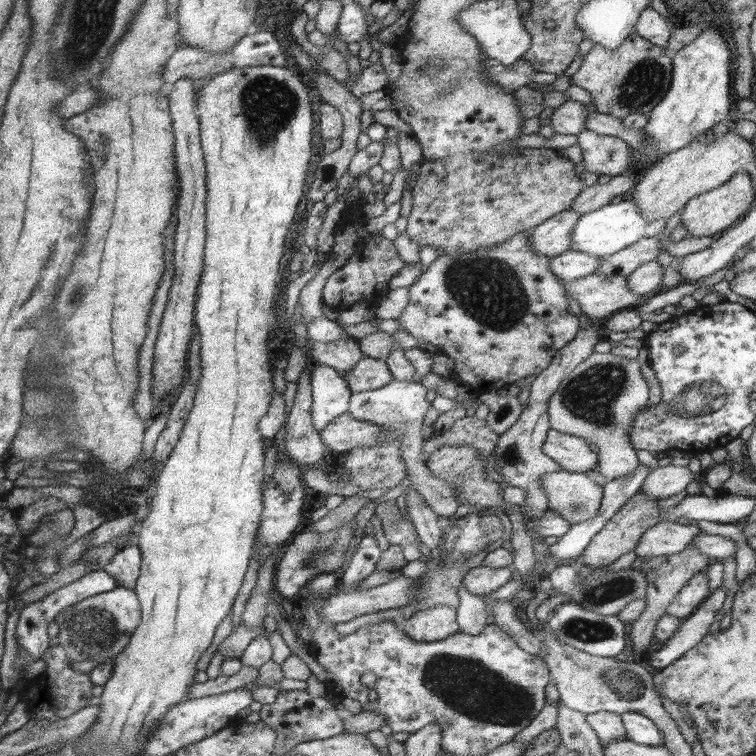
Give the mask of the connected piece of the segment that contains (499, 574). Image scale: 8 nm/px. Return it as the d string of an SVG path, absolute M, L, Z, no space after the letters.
M482 564L467 572L463 578L463 585L470 595L482 597L496 592L510 579L512 579L510 567L494 569Z

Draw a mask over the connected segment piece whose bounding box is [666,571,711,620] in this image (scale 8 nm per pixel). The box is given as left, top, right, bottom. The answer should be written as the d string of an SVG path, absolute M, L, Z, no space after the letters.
M706 571L697 572L680 589L678 595L666 610L666 614L684 620L692 616L710 594Z

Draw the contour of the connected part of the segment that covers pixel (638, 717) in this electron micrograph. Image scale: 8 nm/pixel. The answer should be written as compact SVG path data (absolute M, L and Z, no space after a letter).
M636 712L621 714L626 729L626 739L643 746L662 746L663 732L647 716Z

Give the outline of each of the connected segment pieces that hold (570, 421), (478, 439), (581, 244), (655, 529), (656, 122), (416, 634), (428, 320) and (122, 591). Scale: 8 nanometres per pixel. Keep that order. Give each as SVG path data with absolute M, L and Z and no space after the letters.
M592 353L561 382L550 397L548 416L551 428L585 438L596 446L599 459L598 473L607 481L632 475L640 462L632 448L629 430L635 416L646 408L648 384L640 372L636 359L627 359L612 353Z
M466 416L458 419L450 429L442 430L438 437L426 439L423 444L422 459L430 460L432 453L442 445L472 445L481 452L482 458L486 458L495 450L498 441L499 434L496 434L484 420L475 416Z
M630 198L618 203L610 203L594 212L583 214L574 225L569 246L571 250L579 250L590 256L607 257L619 250L628 248L638 240L652 238L664 230L668 217L649 222L639 211L637 204Z
M662 521L644 532L634 551L642 558L678 554L692 544L700 533L700 528L694 524L685 526Z
M710 27L706 29L696 40L692 41L692 43L684 46L684 48L674 52L672 58L672 61L674 64L672 64L672 68L675 68L674 70L674 77L672 79L672 88L671 91L668 92L666 96L664 96L664 100L662 103L660 103L659 107L655 107L653 111L649 113L649 120L648 124L644 126L644 133L648 135L647 142L649 142L649 146L653 148L656 152L656 160L662 156L662 154L668 154L671 152L679 151L681 148L686 147L692 142L695 142L695 140L699 140L704 138L704 135L708 130L713 130L714 126L718 123L723 123L727 121L727 118L729 117L730 113L730 69L732 69L732 63L733 61L730 60L730 58L733 56L731 54L731 51L728 49L728 44L726 40L724 40L724 37L722 37L722 30L720 28L714 28Z
M433 607L398 624L416 642L438 642L459 632L458 610Z
M531 229L525 230L520 234L516 234L507 242L500 242L495 246L488 248L479 248L475 252L465 252L465 254L457 254L457 256L448 256L440 254L435 262L430 264L428 270L420 276L418 281L409 286L409 302L403 309L403 313L398 316L397 321L401 324L401 328L412 334L418 340L426 340L430 342L439 353L446 354L454 360L454 368L452 375L455 380L474 388L477 383L488 384L490 388L497 391L502 389L506 384L516 382L518 378L526 378L526 376L538 376L542 371L550 366L554 355L566 346L578 334L580 328L579 318L568 311L568 302L566 295L566 282L560 280L552 274L551 262L552 256L540 256L529 248L529 236Z
M116 587L111 592L84 598L60 611L65 616L60 635L54 639L63 646L72 661L97 660L100 663L125 650L130 637L141 623L141 605L134 590Z

